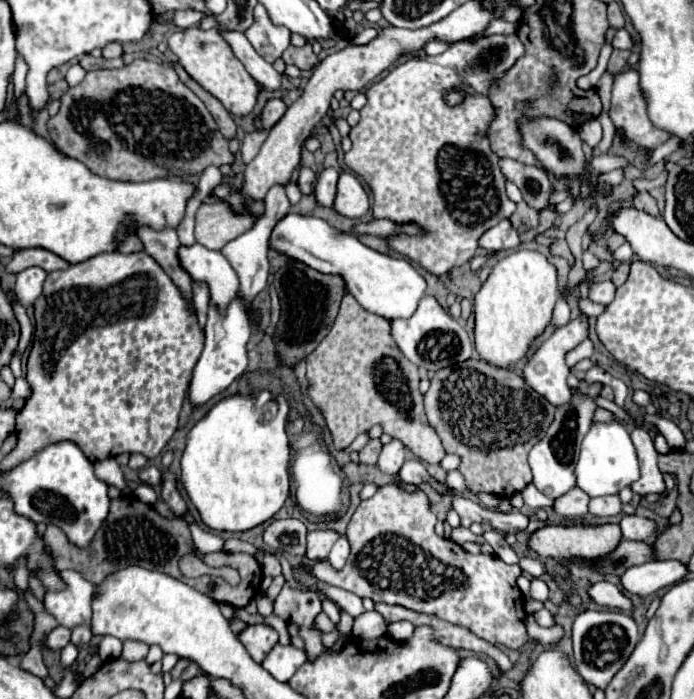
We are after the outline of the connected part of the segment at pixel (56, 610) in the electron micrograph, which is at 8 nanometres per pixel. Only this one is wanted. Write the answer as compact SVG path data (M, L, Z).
M63 570L61 578L67 582L65 590L59 592L47 592L45 594L45 610L61 624L67 628L75 628L75 626L91 626L91 582L87 582L79 572L73 570Z

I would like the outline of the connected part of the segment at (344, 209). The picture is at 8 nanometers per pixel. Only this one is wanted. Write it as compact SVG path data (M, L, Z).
M341 172L337 182L337 196L333 202L335 212L347 218L361 218L369 210L369 198L351 172Z

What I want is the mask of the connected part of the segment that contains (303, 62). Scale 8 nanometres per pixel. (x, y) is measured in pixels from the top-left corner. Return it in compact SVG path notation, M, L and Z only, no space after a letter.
M305 44L303 48L289 46L281 58L283 58L285 64L295 64L299 70L309 70L309 68L313 68L315 62L317 62L317 56L313 54L311 44Z

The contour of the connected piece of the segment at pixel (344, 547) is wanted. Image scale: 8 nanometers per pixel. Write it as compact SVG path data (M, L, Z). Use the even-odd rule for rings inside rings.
M341 536L341 538L335 542L335 546L331 548L331 552L329 552L329 562L331 562L335 568L343 568L347 556L349 556L349 542L347 542L345 536Z

